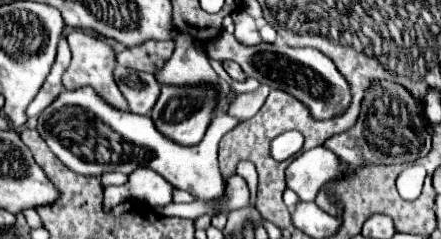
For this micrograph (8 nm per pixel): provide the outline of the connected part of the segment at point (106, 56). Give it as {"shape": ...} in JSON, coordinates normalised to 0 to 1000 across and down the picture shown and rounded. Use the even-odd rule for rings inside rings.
{"shape":[[[163,130],[150,163],[154,163],[154,188],[163,213],[163,264],[141,322],[145,372],[168,381],[181,364],[209,364],[249,448],[259,448],[268,464],[290,464],[290,431],[286,431],[286,414],[277,414],[277,389],[268,381],[268,364],[254,331],[254,297],[259,297],[263,264],[259,264],[259,213],[249,205],[249,188],[236,163],[209,155],[190,130]]]}

